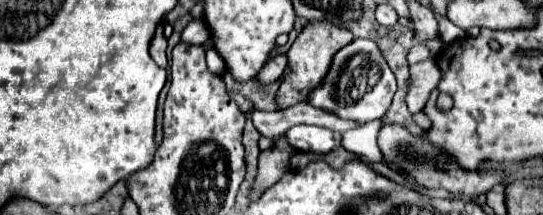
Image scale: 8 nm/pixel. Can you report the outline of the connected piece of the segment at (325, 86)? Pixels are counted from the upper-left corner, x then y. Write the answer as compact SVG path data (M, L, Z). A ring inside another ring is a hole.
M353 39L333 55L331 67L315 89L309 91L309 105L329 111L341 119L351 119L355 123L369 123L381 119L391 105L391 99L397 91L395 75L383 59L379 45L373 39Z

